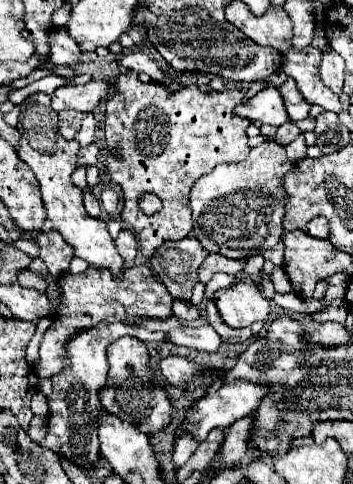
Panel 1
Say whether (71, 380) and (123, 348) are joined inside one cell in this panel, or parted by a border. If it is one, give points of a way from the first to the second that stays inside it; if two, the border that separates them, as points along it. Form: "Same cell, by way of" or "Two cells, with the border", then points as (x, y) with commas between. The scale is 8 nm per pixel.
Two cells, with the border (103, 410), (98, 393), (104, 388), (107, 381), (109, 365), (106, 351), (110, 343), (125, 336), (137, 337), (145, 343)

